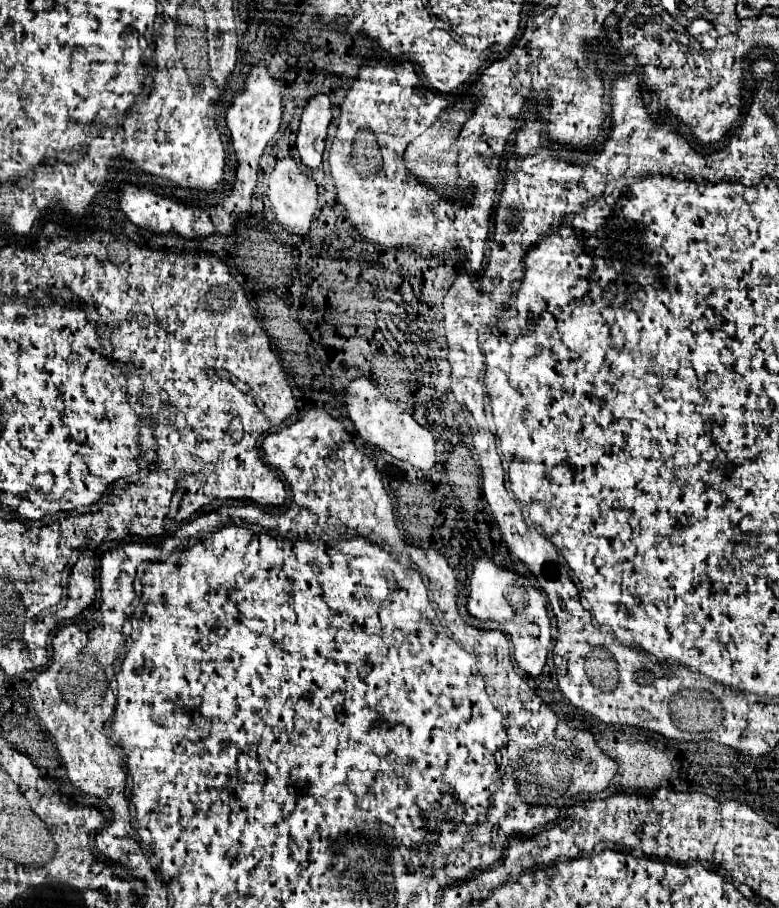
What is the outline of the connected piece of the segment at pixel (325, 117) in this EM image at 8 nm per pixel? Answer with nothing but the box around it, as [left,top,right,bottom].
[296,95,332,169]

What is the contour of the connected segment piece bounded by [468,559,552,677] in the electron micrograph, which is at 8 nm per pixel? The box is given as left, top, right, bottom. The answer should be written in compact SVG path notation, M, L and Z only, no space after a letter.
M480 559L474 567L474 575L470 579L470 597L468 597L468 611L476 619L492 619L504 625L512 645L514 645L514 659L518 667L528 675L540 675L550 649L550 619L546 613L546 599L544 595L532 587L532 583L514 571L506 571L496 567L488 559Z

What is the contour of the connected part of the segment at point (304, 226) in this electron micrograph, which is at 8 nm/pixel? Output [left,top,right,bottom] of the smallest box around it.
[268,157,318,237]

